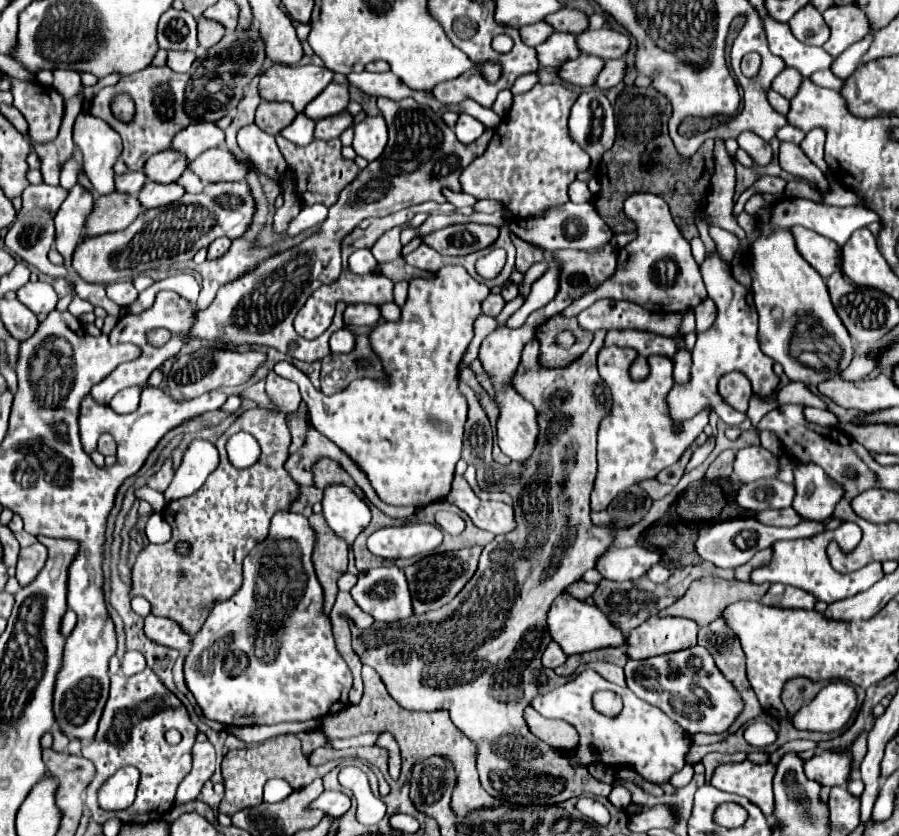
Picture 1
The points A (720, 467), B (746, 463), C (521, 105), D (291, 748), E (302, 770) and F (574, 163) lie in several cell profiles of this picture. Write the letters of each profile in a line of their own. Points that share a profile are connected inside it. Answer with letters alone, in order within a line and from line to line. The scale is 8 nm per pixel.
A
B
C F
D E

